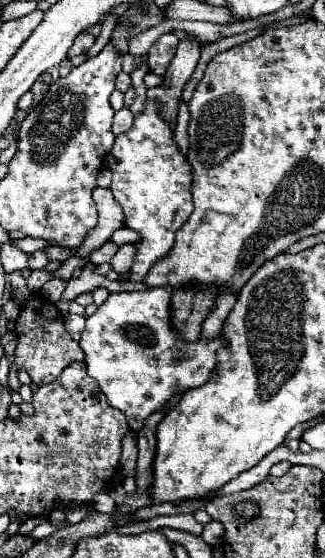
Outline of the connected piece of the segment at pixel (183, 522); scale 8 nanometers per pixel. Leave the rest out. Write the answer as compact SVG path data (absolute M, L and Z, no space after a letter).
M169 515L169 517L153 517L149 521L143 521L143 523L129 523L127 527L121 527L117 529L119 533L139 533L139 531L155 531L155 529L161 529L161 527L173 527L173 529L181 529L181 531L187 531L187 533L193 533L193 535L201 535L203 533L203 525L195 521L193 515Z

